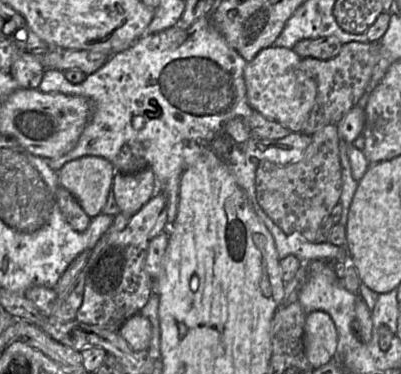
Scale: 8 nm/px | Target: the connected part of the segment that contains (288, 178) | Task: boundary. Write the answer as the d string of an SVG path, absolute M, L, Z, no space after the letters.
M327 125L311 135L311 143L304 157L287 167L279 167L268 161L259 161L255 174L256 198L261 209L286 234L299 233L307 241L316 243L317 230L323 218L330 216L340 200L342 191L339 135L337 126Z

